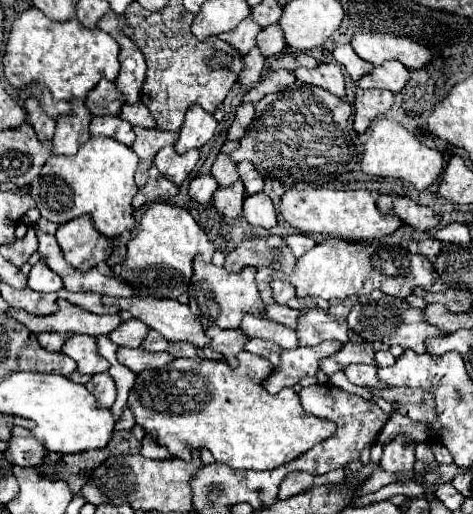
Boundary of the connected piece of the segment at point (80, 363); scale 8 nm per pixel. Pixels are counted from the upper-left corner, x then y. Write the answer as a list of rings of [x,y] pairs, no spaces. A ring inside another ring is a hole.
[[[71,334],[61,352],[77,362],[77,372],[81,374],[97,374],[109,370],[109,362],[97,352],[93,336]]]

